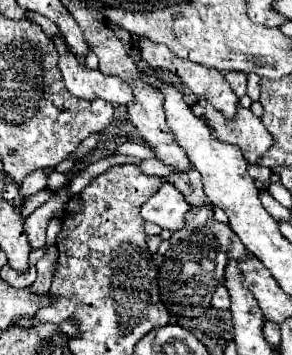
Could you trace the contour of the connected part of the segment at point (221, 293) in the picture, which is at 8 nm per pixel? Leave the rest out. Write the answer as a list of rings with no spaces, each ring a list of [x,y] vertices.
[[[224,286],[216,288],[216,292],[212,296],[212,306],[216,310],[228,310],[230,308],[230,294],[228,294],[228,290]]]

